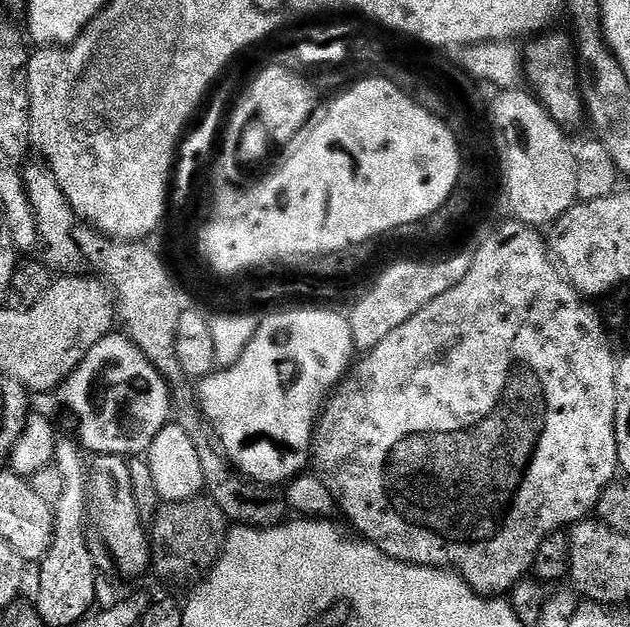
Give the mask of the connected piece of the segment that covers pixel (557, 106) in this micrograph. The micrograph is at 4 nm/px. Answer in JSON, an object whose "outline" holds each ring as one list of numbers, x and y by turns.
{"outline":[[550,33,536,36,532,40,535,42,527,50,522,50,522,76,530,92,538,97,551,118,562,125,564,130,572,131,579,124,584,124,587,115,587,108,583,106,583,92,579,86,577,45,570,36,567,38,563,33]]}

